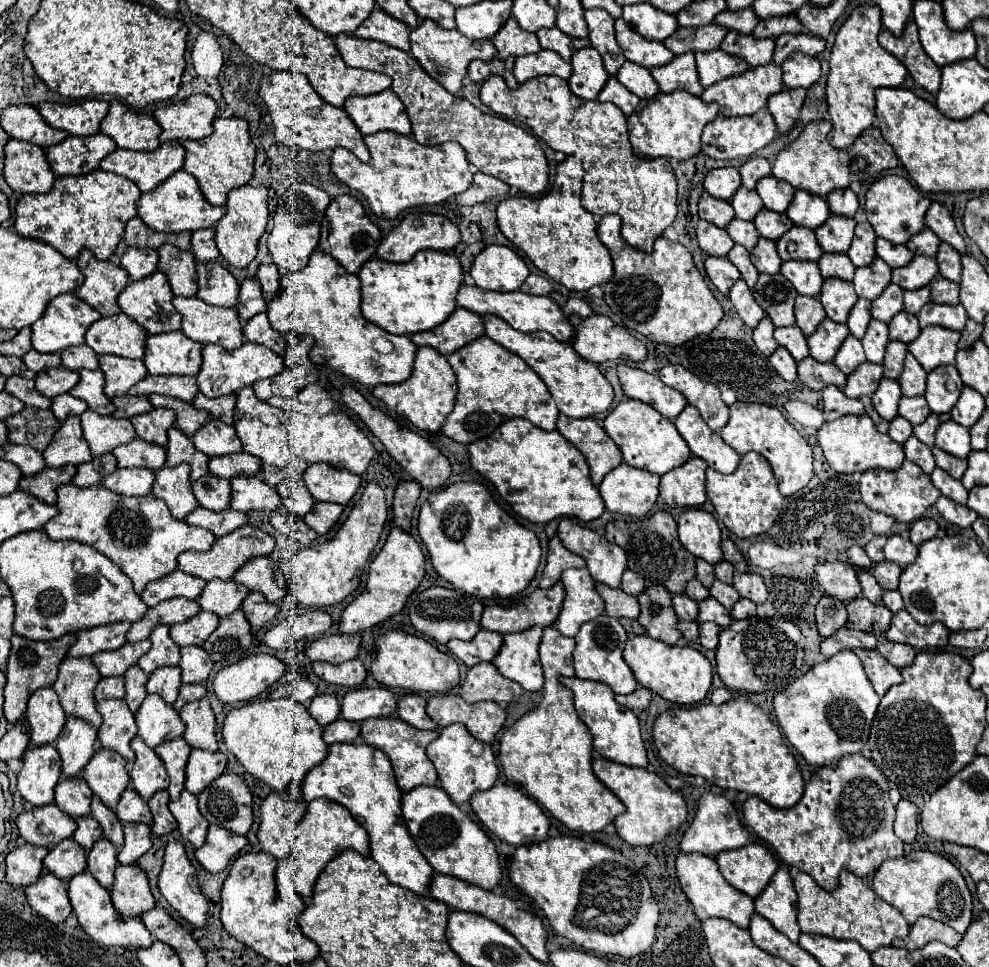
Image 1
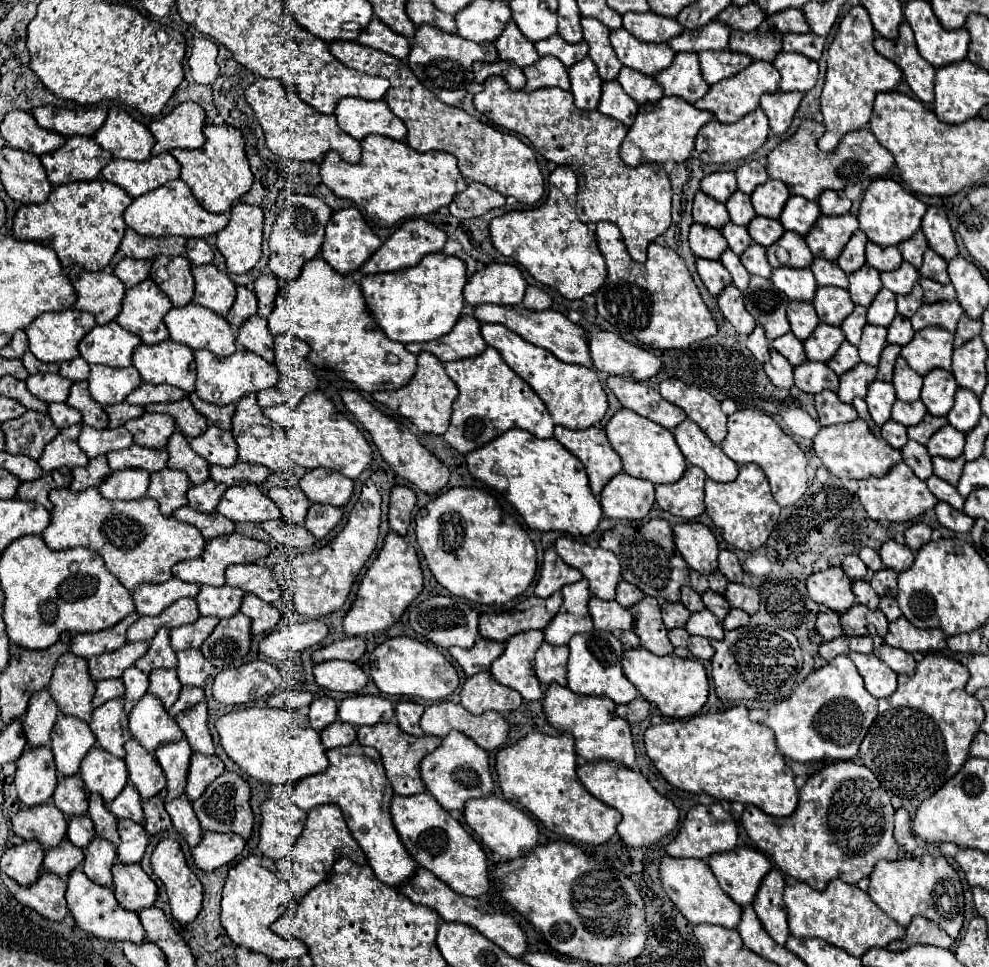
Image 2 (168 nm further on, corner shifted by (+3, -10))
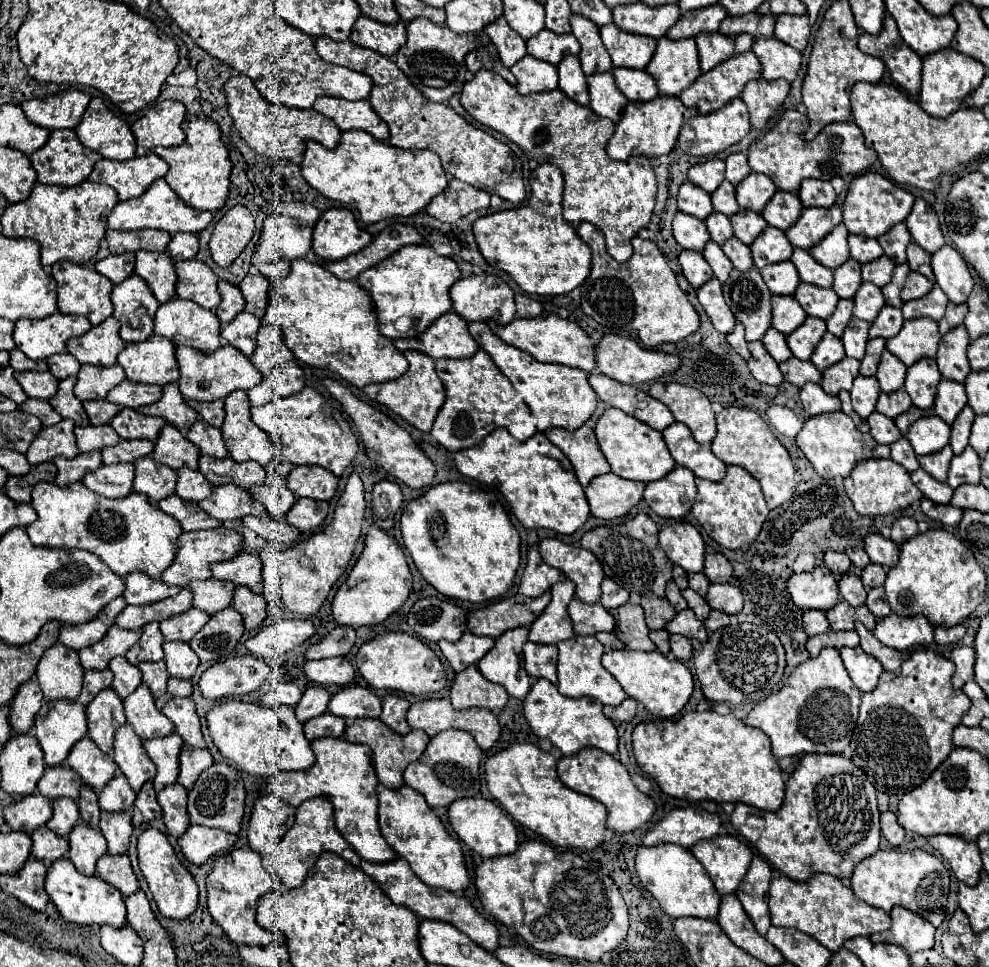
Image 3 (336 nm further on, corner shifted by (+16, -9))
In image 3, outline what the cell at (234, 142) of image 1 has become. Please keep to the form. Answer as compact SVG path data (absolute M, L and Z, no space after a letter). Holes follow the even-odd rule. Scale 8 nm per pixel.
M194 119L184 121L184 133L186 141L182 145L168 149L166 147L152 149L170 165L170 171L166 173L164 179L186 205L204 211L218 211L226 203L232 173L232 163L228 157L228 149L220 139L220 129L210 119Z

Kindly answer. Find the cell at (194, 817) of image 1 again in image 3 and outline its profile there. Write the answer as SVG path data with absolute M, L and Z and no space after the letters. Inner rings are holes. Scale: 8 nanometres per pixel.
M174 783L158 793L158 803L162 807L162 819L170 835L182 837L188 829L188 811L186 811L186 789L180 783Z

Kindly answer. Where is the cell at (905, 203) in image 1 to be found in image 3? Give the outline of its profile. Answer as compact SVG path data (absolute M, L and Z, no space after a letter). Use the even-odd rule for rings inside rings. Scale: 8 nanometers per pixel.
M868 171L852 179L846 201L844 201L844 225L848 227L850 233L854 235L864 235L864 237L880 237L890 231L896 223L906 221L910 215L910 209L914 205L914 195L904 191L900 185L894 181L882 177L880 173Z

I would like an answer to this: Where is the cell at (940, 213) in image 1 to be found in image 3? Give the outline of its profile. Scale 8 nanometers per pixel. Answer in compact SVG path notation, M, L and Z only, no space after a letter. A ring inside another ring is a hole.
M916 199L912 213L906 219L906 225L910 229L914 243L918 243L930 255L944 247L944 235L940 231L938 217L924 199Z

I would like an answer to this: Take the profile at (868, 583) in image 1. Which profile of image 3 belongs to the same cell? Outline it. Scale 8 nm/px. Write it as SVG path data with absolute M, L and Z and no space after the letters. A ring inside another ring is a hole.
M854 573L842 575L840 581L838 581L838 587L840 587L840 595L842 595L844 601L848 601L854 607L864 605L864 601L866 601L866 589L864 589L864 585L862 585L858 575L854 575Z

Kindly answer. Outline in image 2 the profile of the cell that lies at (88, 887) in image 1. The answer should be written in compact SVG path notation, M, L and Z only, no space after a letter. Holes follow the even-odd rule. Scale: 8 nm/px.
M77 868L69 874L65 898L67 898L67 908L69 908L71 916L75 918L75 924L81 930L85 930L87 934L93 934L93 936L105 938L105 940L129 940L135 944L141 944L145 940L145 930L139 922L137 912L121 908L113 890L91 882L81 868Z

